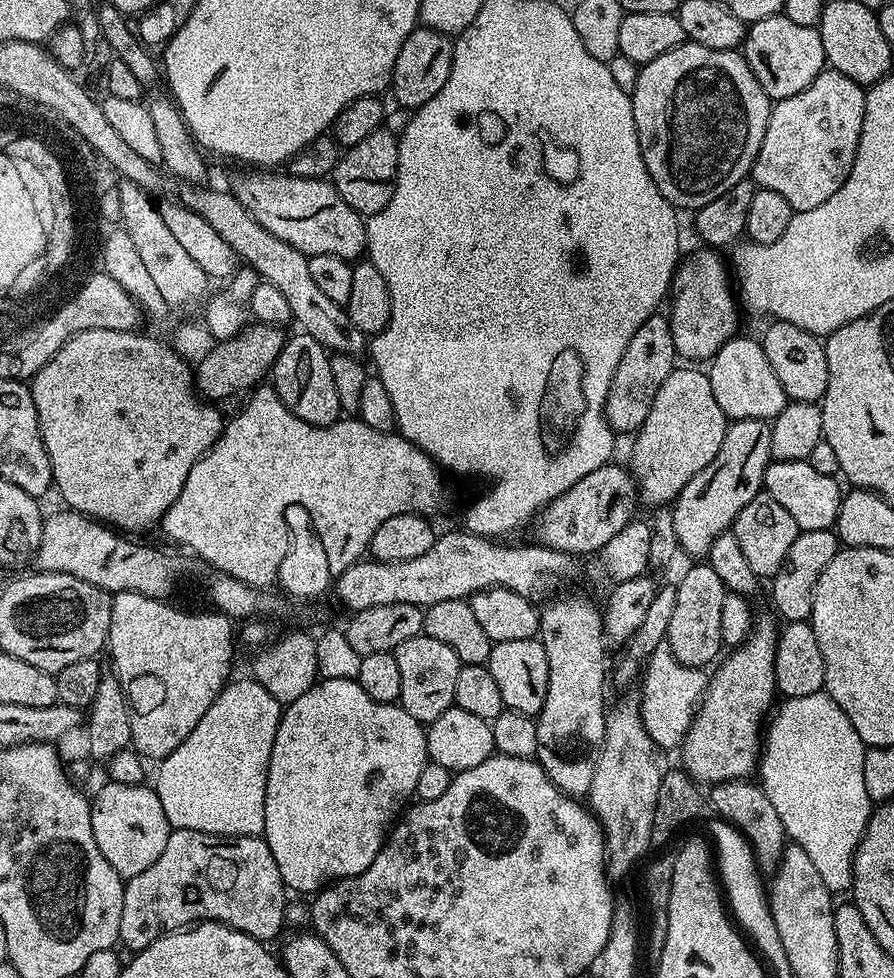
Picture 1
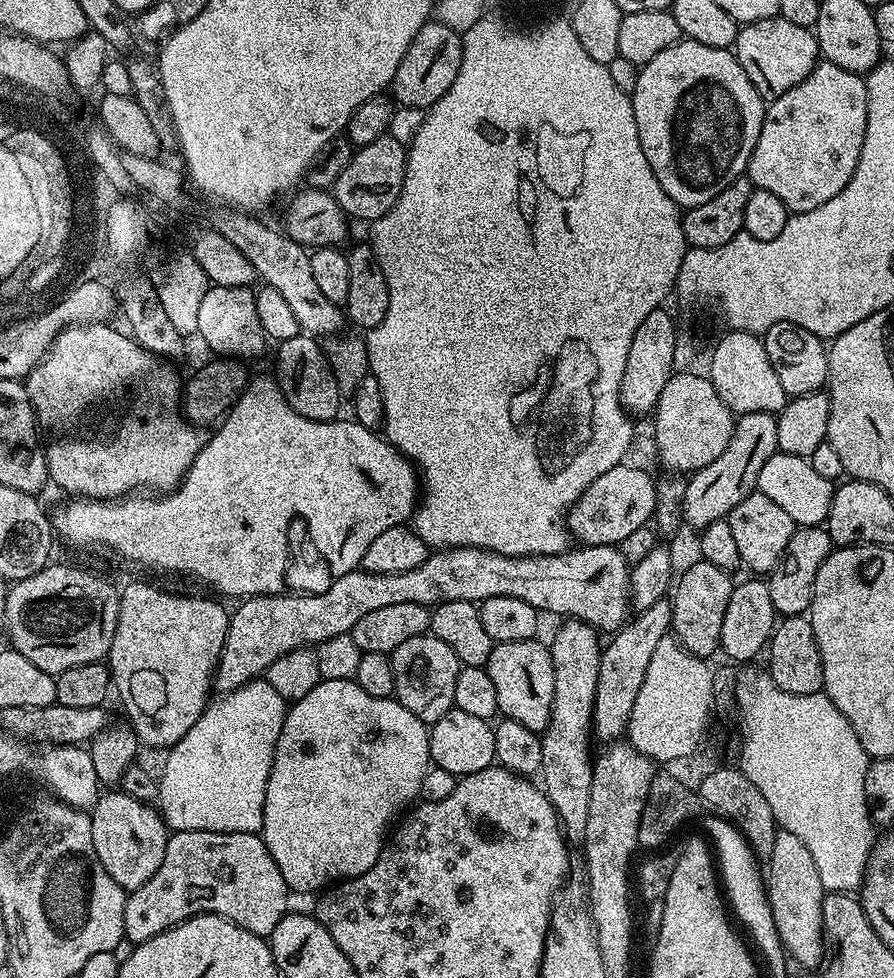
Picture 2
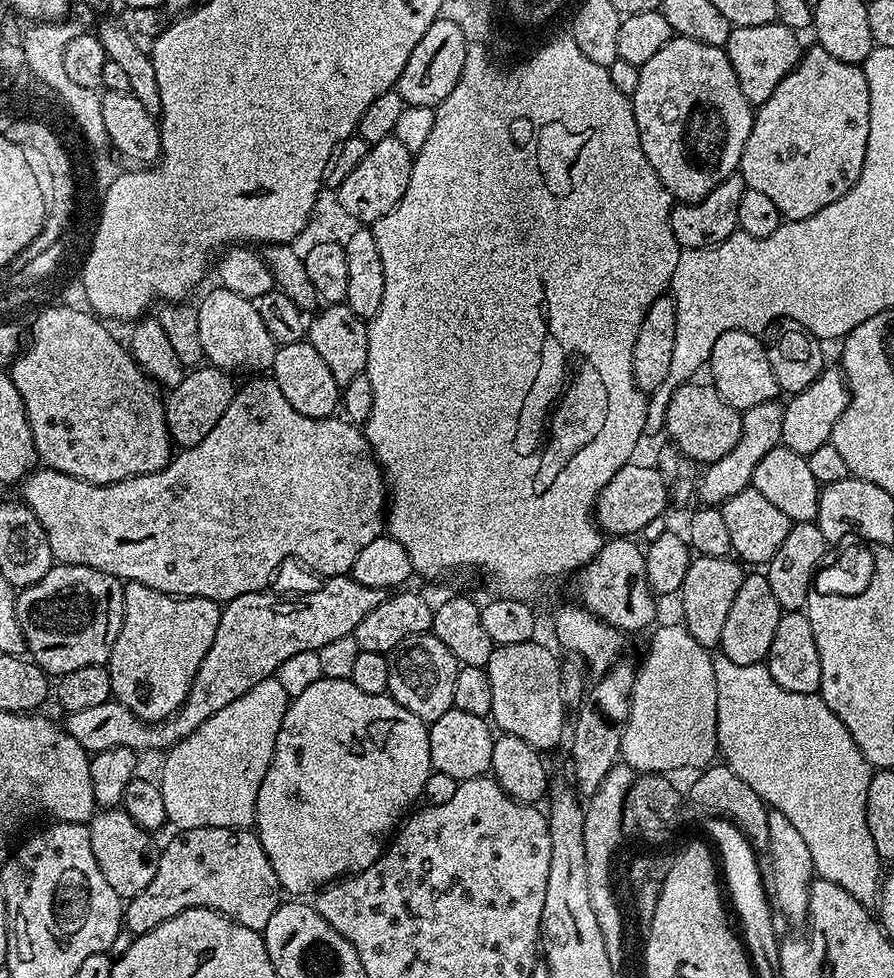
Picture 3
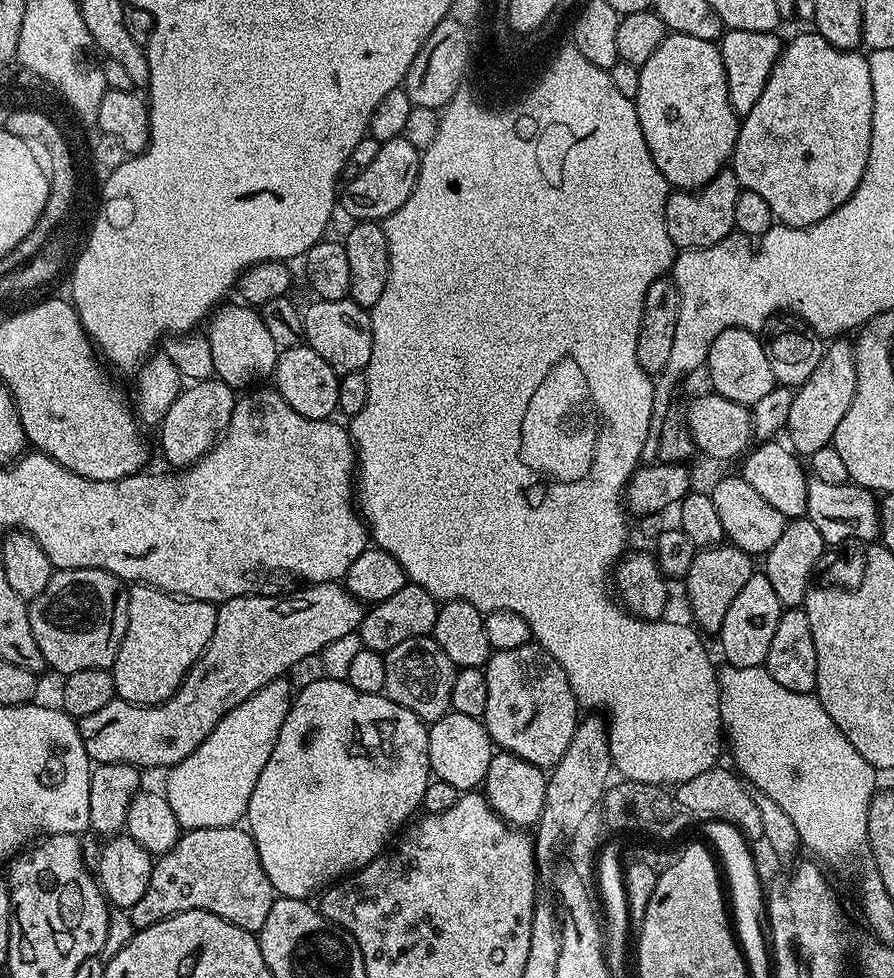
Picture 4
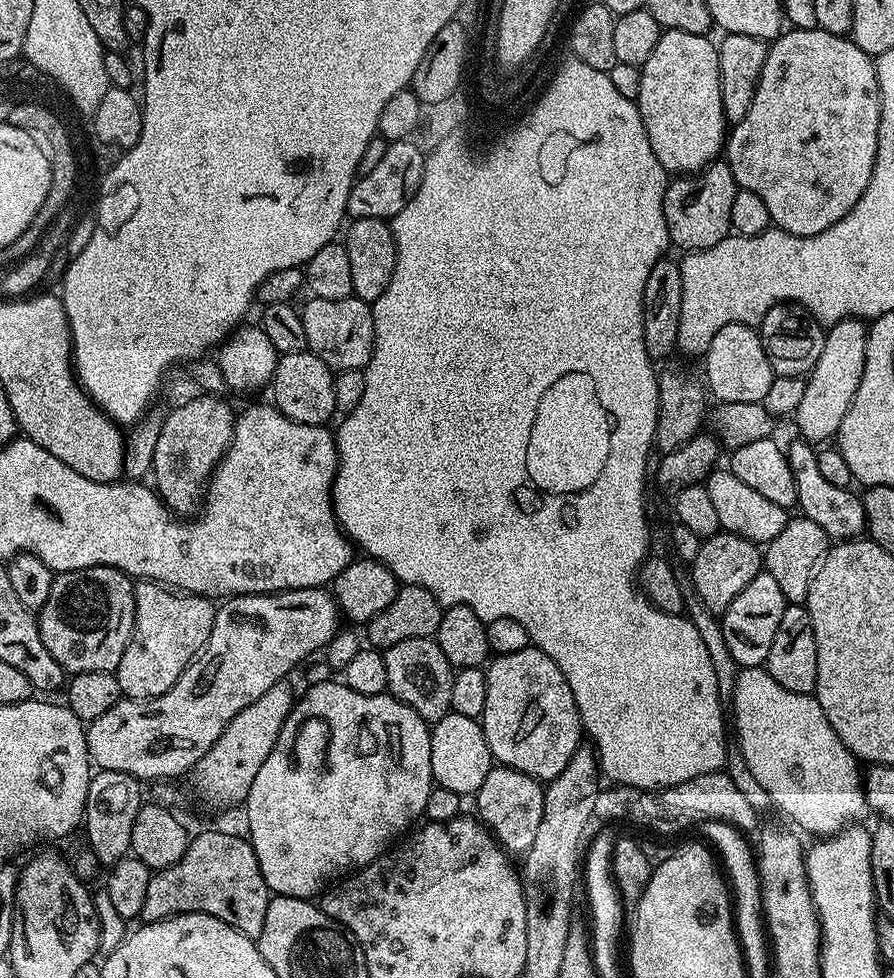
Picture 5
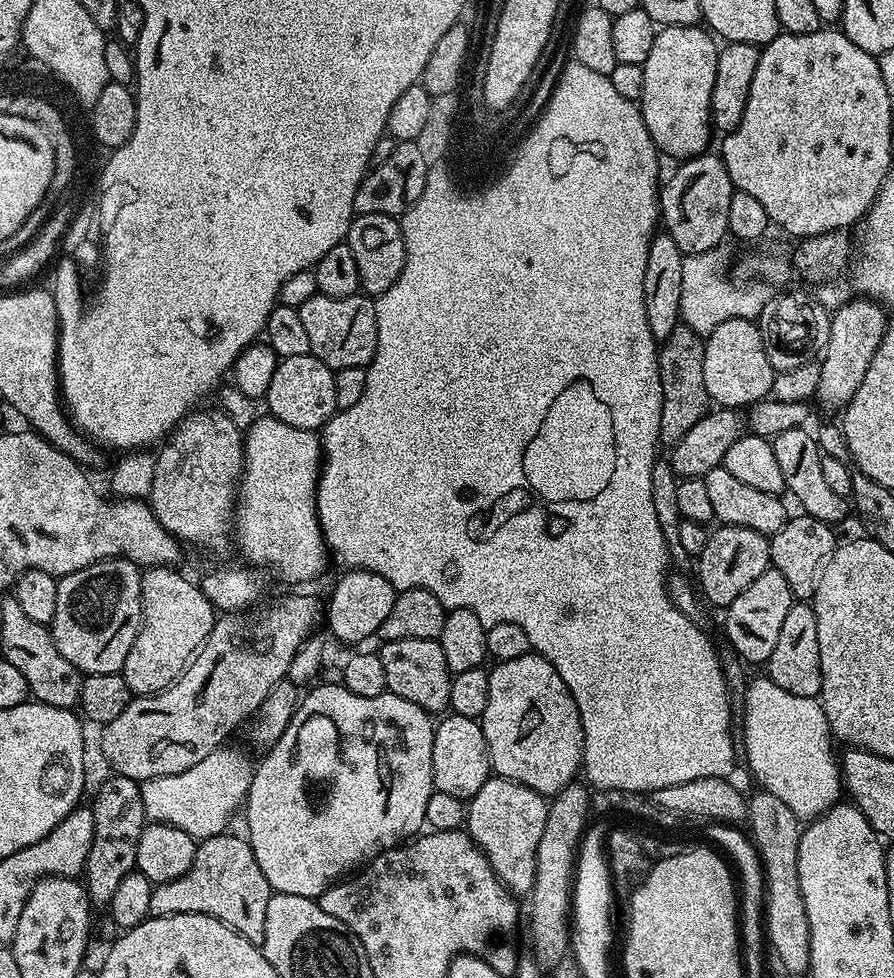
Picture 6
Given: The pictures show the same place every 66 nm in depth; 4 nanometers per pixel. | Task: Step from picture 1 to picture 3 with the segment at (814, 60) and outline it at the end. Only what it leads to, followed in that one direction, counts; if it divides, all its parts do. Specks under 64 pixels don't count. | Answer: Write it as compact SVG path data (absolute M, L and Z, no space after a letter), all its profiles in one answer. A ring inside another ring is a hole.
M779 22L762 26L733 27L726 51L730 58L730 66L734 66L738 84L742 86L742 94L746 94L753 106L764 104L766 98L774 94L778 82L782 82L782 78L786 78L786 74L794 70L802 55L800 39L793 28L782 26Z

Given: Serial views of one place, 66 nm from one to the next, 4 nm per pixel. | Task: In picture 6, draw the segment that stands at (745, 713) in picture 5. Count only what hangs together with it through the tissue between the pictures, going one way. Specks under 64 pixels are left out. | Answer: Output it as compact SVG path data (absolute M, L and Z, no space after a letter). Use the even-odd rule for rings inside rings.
M752 678L747 681L744 700L744 760L753 781L774 798L782 798L798 818L815 818L827 812L841 799L842 777L819 699L790 694L790 690L782 690L778 682L767 678Z

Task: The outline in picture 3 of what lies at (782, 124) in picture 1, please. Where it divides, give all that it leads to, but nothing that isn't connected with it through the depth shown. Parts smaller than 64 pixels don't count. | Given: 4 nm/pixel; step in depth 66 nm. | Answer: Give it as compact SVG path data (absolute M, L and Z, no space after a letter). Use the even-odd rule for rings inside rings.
M812 46L809 52L807 49L801 55L794 70L790 70L790 74L786 74L786 78L782 78L782 82L778 82L774 94L770 94L770 98L766 98L766 102L755 109L750 138L746 138L746 150L742 150L738 174L744 179L747 187L758 190L761 194L767 194L774 202L774 206L778 206L781 217L785 221L810 218L810 214L818 214L818 210L822 210L822 206L830 206L830 202L838 202L838 198L842 198L846 194L846 190L850 190L850 186L854 186L854 182L858 182L858 174L862 174L862 162L866 162L866 138L869 134L870 90L866 90L866 74L863 67L858 64L838 62L838 58L826 54L826 50Z

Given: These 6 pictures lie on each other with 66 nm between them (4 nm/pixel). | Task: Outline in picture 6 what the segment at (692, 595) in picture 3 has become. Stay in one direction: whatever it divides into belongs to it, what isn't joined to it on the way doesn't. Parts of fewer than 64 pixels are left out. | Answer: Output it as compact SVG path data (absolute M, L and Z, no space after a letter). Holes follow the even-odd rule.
M726 524L717 529L717 532L713 531L709 535L702 554L695 561L694 576L698 581L699 595L709 605L712 603L714 607L720 608L719 610L727 610L730 602L734 602L734 598L738 598L738 594L742 594L742 590L746 590L746 586L750 586L750 582L754 582L754 578L758 578L758 574L762 574L769 568L772 559L768 545L769 537L763 536L758 530L750 530L746 526L734 526L733 524Z

